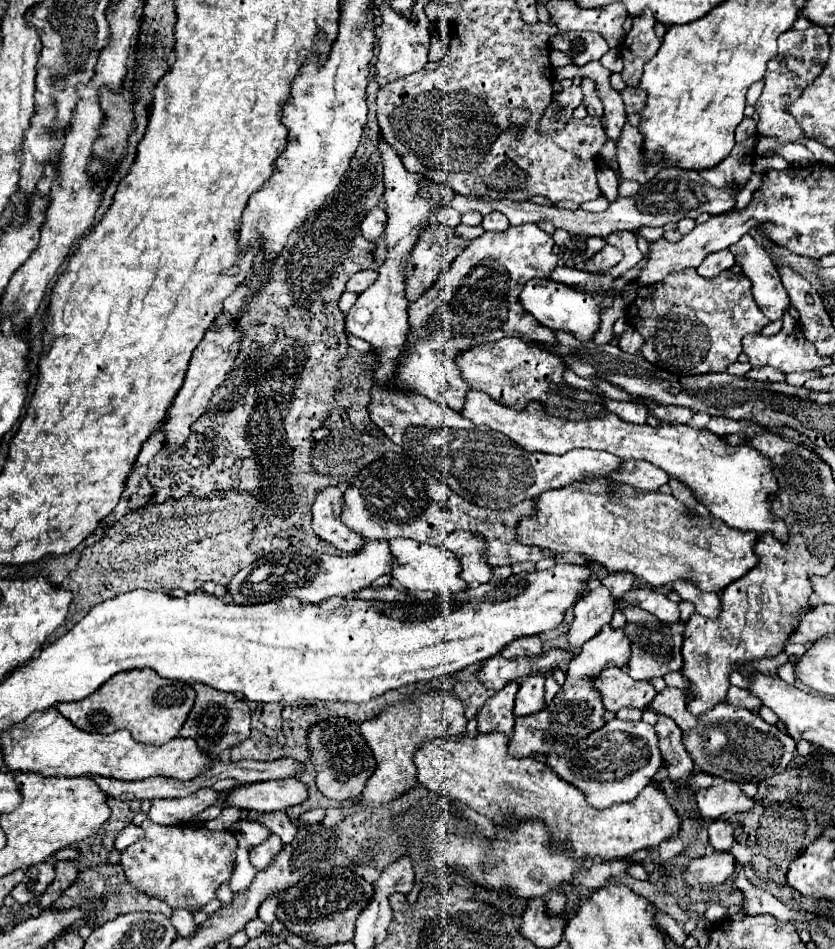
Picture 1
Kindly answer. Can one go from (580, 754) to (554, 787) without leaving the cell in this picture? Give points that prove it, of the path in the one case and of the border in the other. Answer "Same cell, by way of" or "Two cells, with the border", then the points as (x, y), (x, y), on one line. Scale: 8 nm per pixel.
Two cells, with the border (543, 758), (543, 761), (552, 769), (552, 772), (557, 773), (562, 780), (568, 781), (568, 784), (573, 784), (581, 789), (585, 794)

